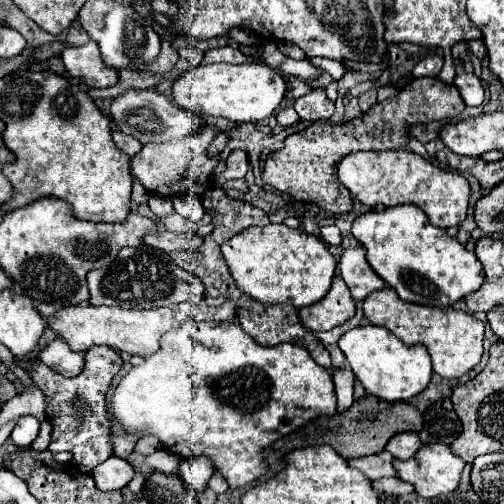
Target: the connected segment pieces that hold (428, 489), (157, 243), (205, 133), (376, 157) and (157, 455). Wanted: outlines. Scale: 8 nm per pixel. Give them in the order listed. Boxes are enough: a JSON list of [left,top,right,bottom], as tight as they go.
[[394,444,464,498],[142,230,200,254],[132,126,218,196],[338,150,470,228],[146,448,182,474]]

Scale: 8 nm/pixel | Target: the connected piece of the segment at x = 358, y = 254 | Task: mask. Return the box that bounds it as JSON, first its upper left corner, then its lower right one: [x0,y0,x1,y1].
[338,246,386,300]

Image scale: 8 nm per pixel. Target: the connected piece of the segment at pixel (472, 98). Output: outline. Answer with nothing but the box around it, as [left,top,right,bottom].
[454,72,484,106]

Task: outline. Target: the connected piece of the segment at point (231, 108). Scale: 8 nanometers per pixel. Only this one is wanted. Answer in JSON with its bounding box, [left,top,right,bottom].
[172,64,286,122]

